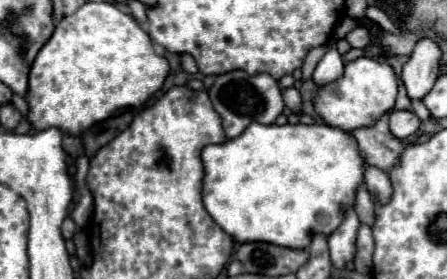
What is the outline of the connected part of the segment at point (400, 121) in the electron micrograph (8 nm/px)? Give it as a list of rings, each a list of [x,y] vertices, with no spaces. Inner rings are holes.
[[[392,110],[388,116],[390,116],[390,132],[400,140],[414,136],[420,126],[418,116],[408,110]]]

